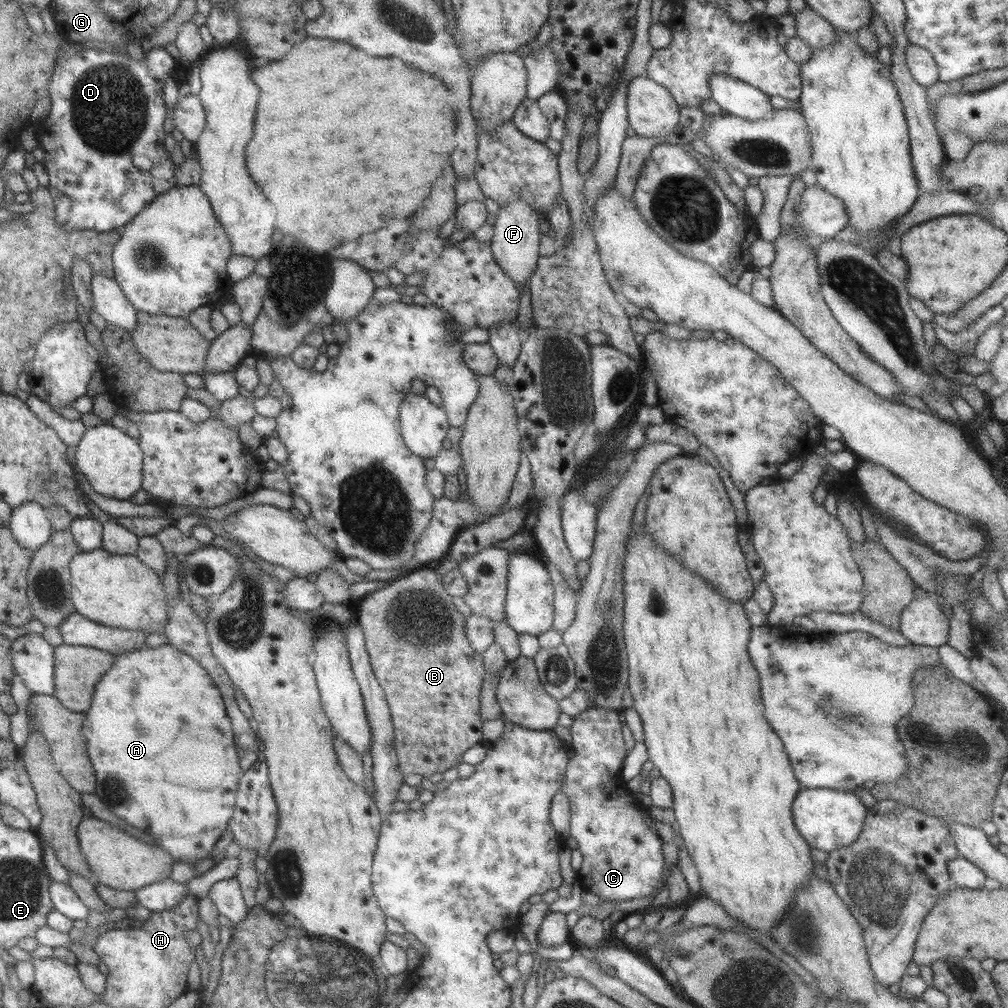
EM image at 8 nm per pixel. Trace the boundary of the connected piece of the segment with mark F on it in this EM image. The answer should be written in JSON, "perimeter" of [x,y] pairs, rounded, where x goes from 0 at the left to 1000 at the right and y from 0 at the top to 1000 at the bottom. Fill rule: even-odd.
{"perimeter":[[[507,197],[505,201],[497,203],[492,212],[489,222],[489,233],[486,237],[487,250],[492,262],[496,264],[499,271],[510,280],[520,283],[528,274],[532,261],[537,256],[534,250],[535,211],[529,209],[521,199]]]}

